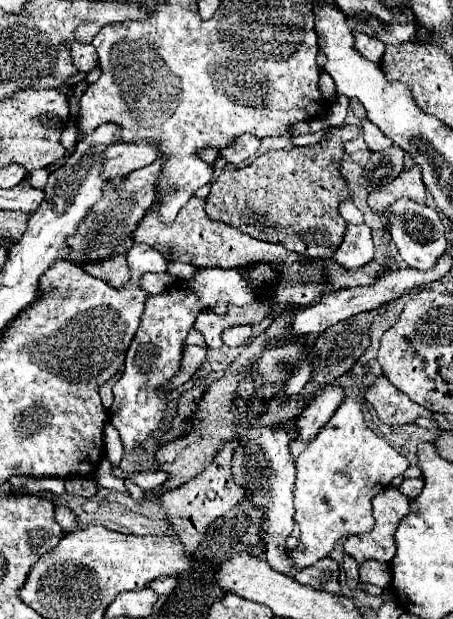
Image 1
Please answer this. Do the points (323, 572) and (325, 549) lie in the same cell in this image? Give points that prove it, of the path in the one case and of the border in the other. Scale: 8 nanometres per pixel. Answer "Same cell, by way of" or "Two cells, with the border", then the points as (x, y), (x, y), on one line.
Two cells, with the border (293, 574), (297, 573), (298, 571), (303, 571), (305, 568), (311, 567), (313, 564), (318, 563), (319, 560), (327, 559), (329, 557)

